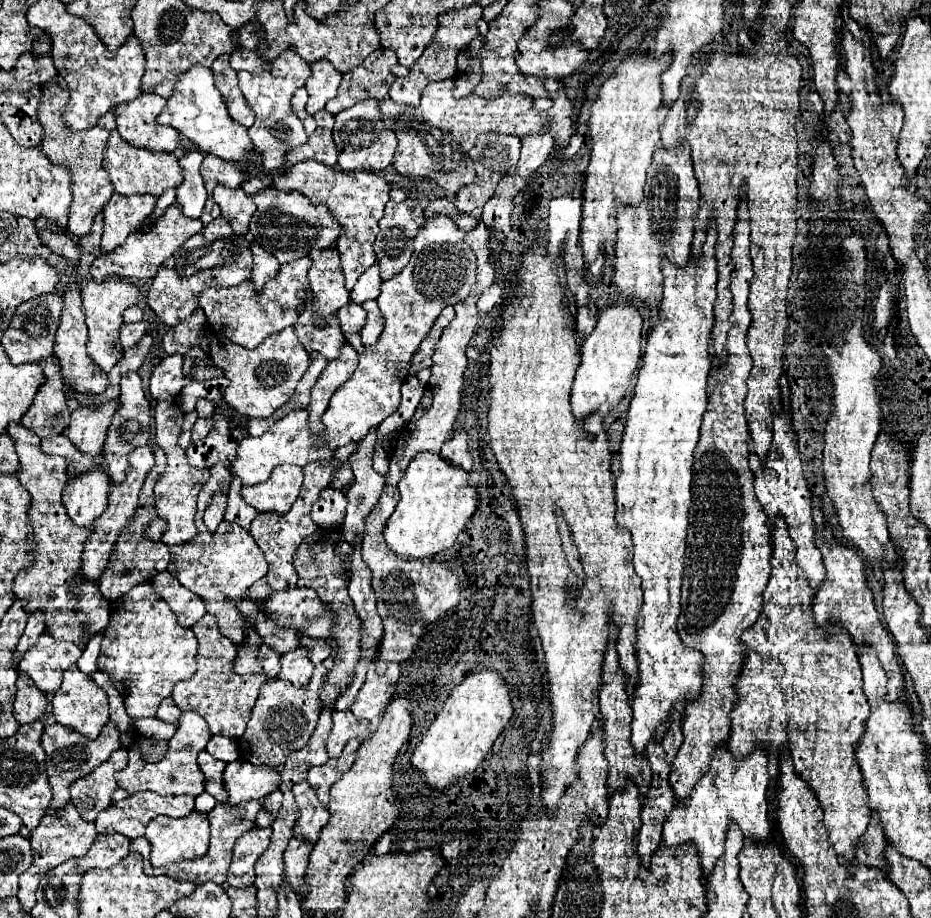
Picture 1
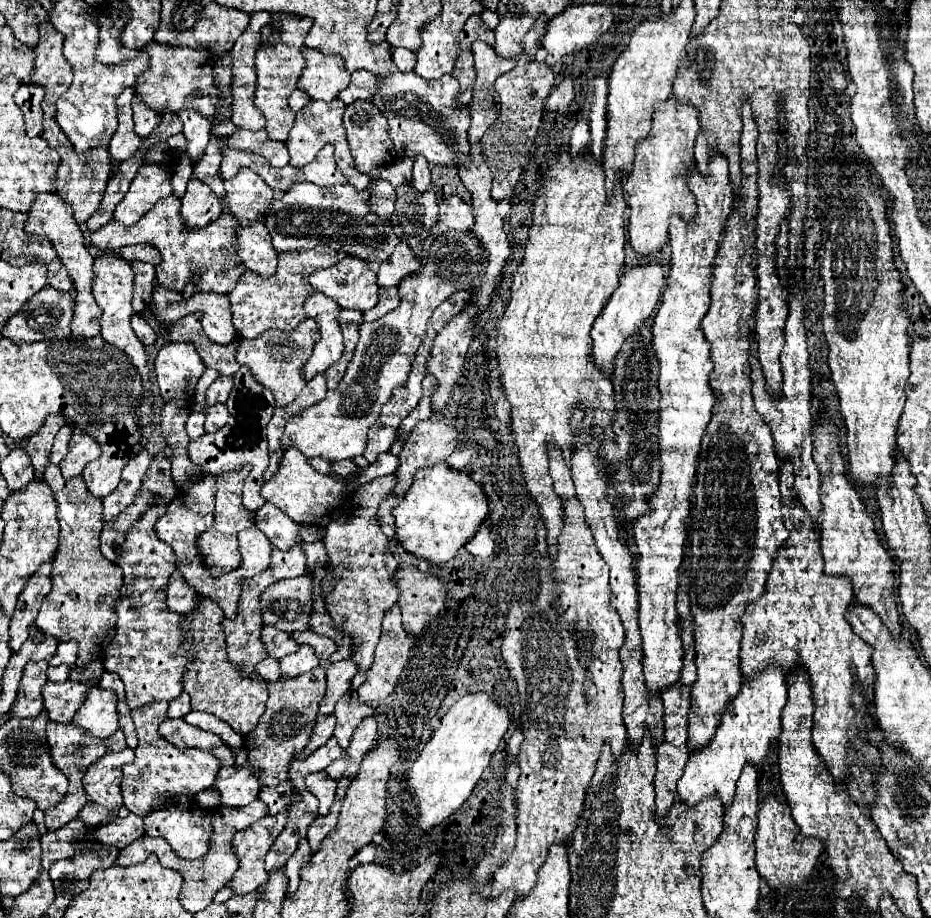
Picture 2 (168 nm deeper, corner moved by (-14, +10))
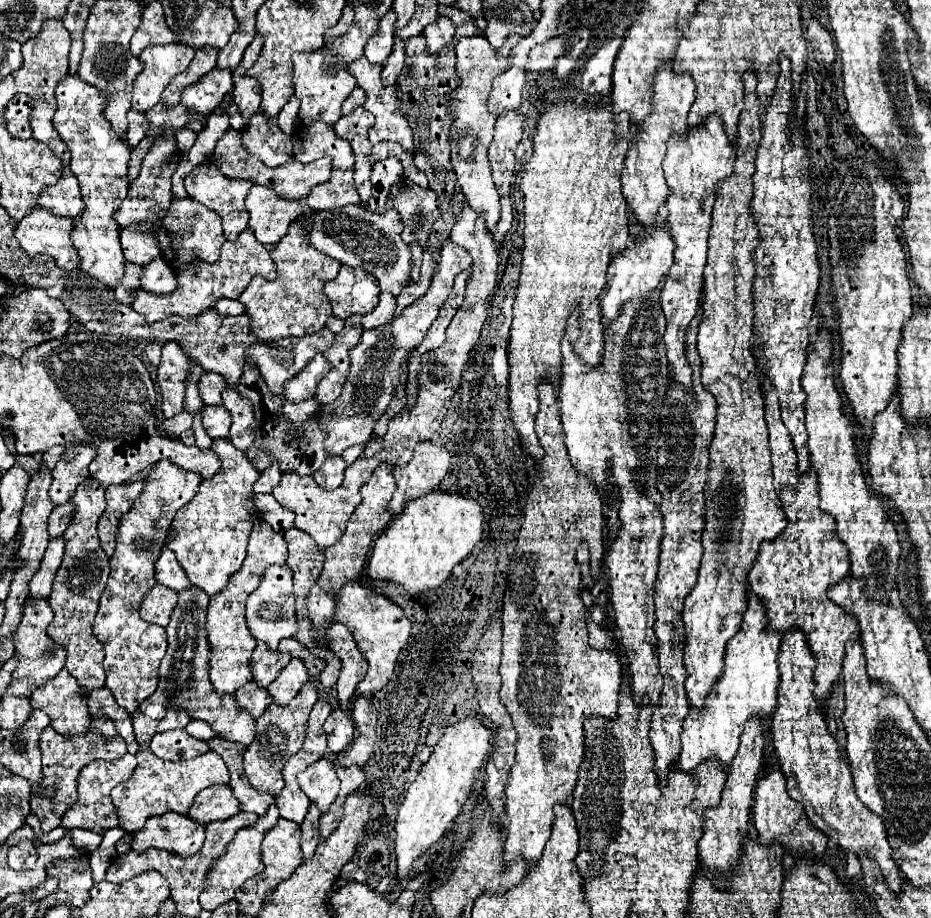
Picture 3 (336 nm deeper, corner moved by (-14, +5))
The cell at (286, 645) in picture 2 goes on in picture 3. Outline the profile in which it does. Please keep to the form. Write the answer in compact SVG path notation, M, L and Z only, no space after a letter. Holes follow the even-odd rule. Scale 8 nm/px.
M257 641L257 647L255 647L251 661L249 661L253 681L259 687L267 687L271 681L275 681L275 677L281 673L281 669L289 661L291 661L291 657L283 657L283 653L279 653L279 651L269 651L267 645Z

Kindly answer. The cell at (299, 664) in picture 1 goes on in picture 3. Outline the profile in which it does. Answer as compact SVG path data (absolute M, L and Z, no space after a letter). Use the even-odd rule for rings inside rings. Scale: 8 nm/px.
M291 659L289 665L279 673L279 677L267 687L275 705L287 705L301 689L303 683L309 681L307 669L303 669L301 661Z

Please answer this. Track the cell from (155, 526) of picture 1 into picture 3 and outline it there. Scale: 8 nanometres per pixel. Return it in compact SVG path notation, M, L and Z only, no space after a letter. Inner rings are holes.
M167 545L163 547L159 561L155 563L155 579L157 579L157 583L161 583L173 591L187 589L187 585L191 585L187 581L187 575L183 573L181 565L177 563L175 553L171 553L171 549L167 549Z

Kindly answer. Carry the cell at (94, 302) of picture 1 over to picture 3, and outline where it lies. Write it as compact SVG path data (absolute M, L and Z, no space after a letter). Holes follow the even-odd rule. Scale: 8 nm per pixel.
M69 75L57 85L55 97L57 97L57 111L53 125L73 155L71 171L79 179L81 197L85 201L81 219L77 221L71 233L71 243L79 253L79 267L97 281L103 281L113 289L119 277L123 277L123 265L125 265L119 245L119 225L115 225L113 213L127 197L127 187L129 187L127 165L131 149L123 141L119 141L115 131L111 129L111 123L101 113L103 103L107 101L105 93L99 93L99 89L87 85L77 75Z

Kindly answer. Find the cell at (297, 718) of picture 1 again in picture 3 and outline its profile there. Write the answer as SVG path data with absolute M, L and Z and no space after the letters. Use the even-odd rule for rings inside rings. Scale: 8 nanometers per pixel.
M305 683L303 689L291 699L289 705L279 707L275 703L271 703L265 713L257 719L257 733L255 733L255 741L247 747L245 751L245 775L251 783L251 787L259 793L269 793L269 795L277 795L283 789L283 775L281 769L285 765L285 761L295 755L303 741L305 741L305 731L307 731L307 719L309 713L313 709L317 701L317 689L313 683Z

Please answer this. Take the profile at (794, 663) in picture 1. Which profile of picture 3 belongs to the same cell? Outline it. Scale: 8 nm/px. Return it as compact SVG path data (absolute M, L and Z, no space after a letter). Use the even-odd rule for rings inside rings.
M767 375L761 377L761 387L763 387L763 401L765 401L765 421L771 439L773 485L777 489L777 495L783 503L783 511L787 517L787 527L783 529L783 533L779 533L775 545L781 547L785 555L793 555L795 551L797 561L761 561L761 549L759 549L759 557L751 567L747 581L753 593L763 597L763 605L769 617L769 627L773 631L785 633L791 627L805 631L809 647L817 657L815 697L819 697L819 703L825 705L829 691L833 691L841 675L845 643L849 639L859 637L859 625L855 617L843 611L843 607L835 605L827 597L827 589L835 585L839 579L845 579L847 573L848 575L850 573L848 549L847 545L835 535L835 519L829 517L829 513L823 513L819 509L817 477L811 477L809 473L805 477L799 477L797 473L797 455L791 437L787 433L787 427L779 417L777 391L773 391L773 383Z

